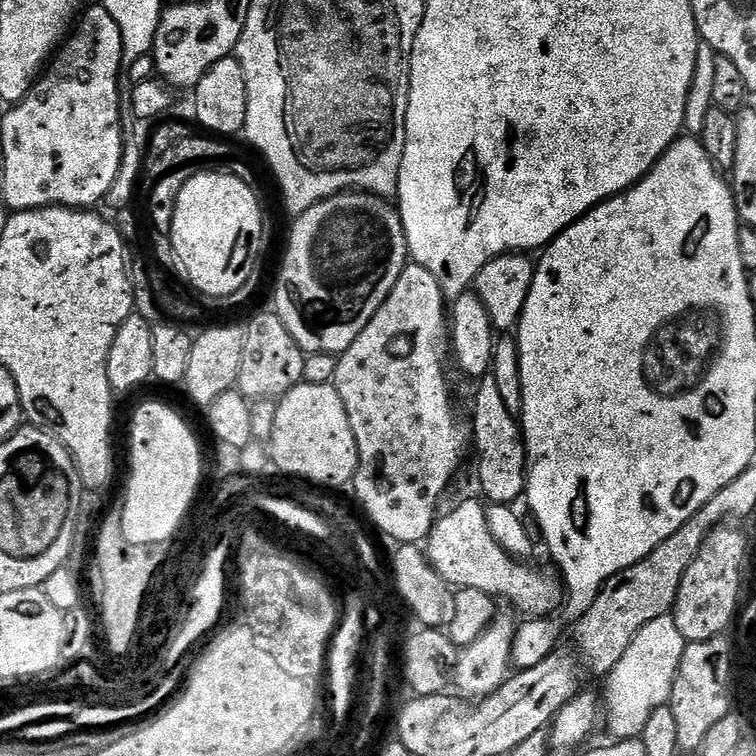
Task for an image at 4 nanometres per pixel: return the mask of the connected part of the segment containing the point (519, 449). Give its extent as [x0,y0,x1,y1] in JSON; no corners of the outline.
[470,375,530,504]

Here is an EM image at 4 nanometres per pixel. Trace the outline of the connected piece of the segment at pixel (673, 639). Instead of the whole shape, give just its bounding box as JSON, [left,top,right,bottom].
[602,614,686,740]

